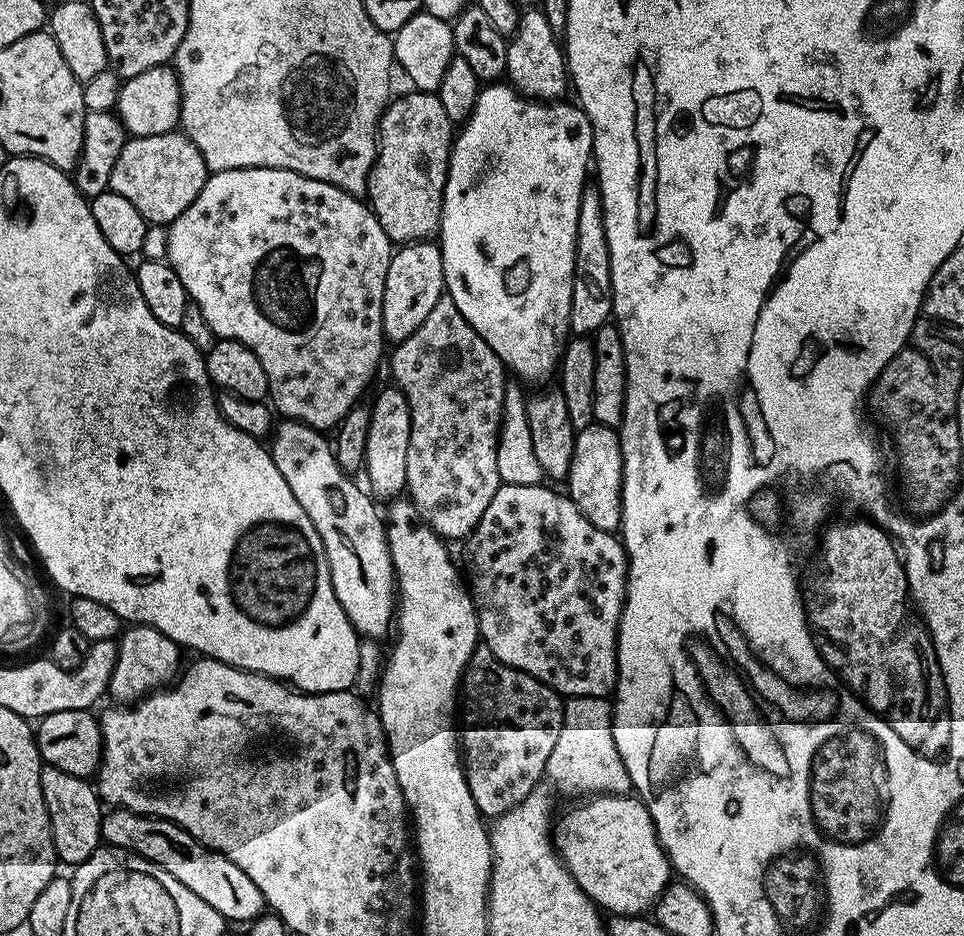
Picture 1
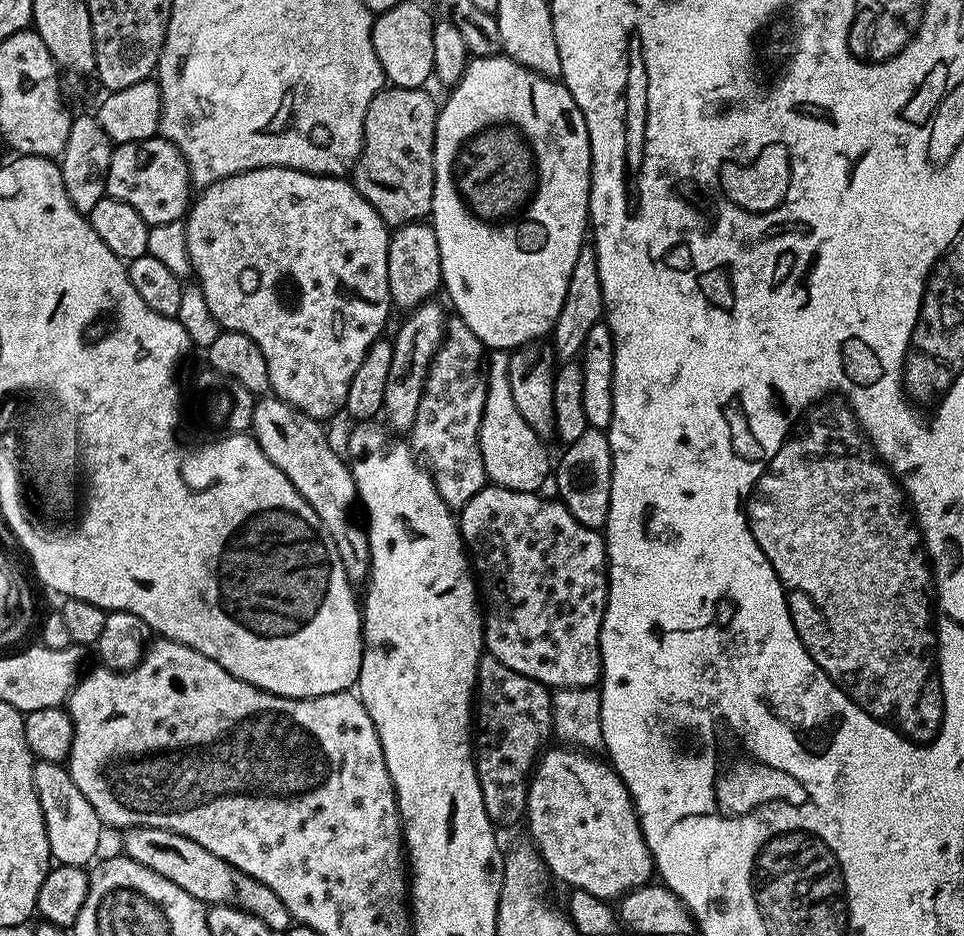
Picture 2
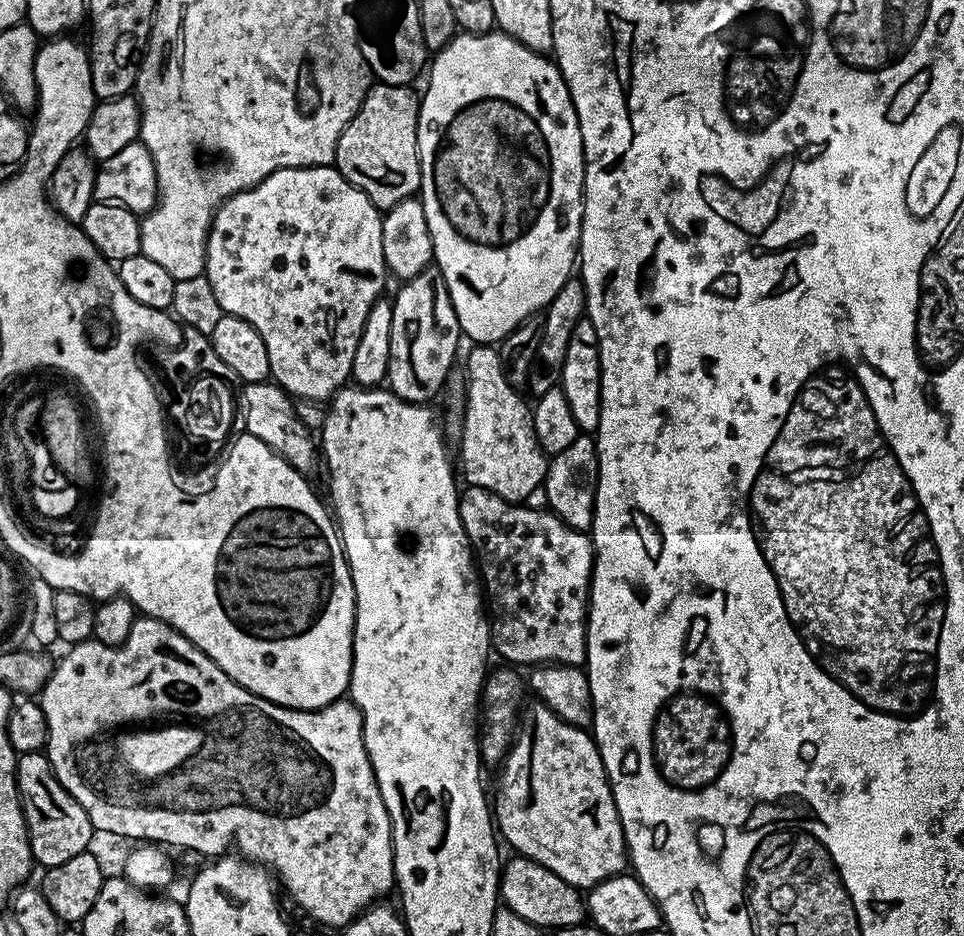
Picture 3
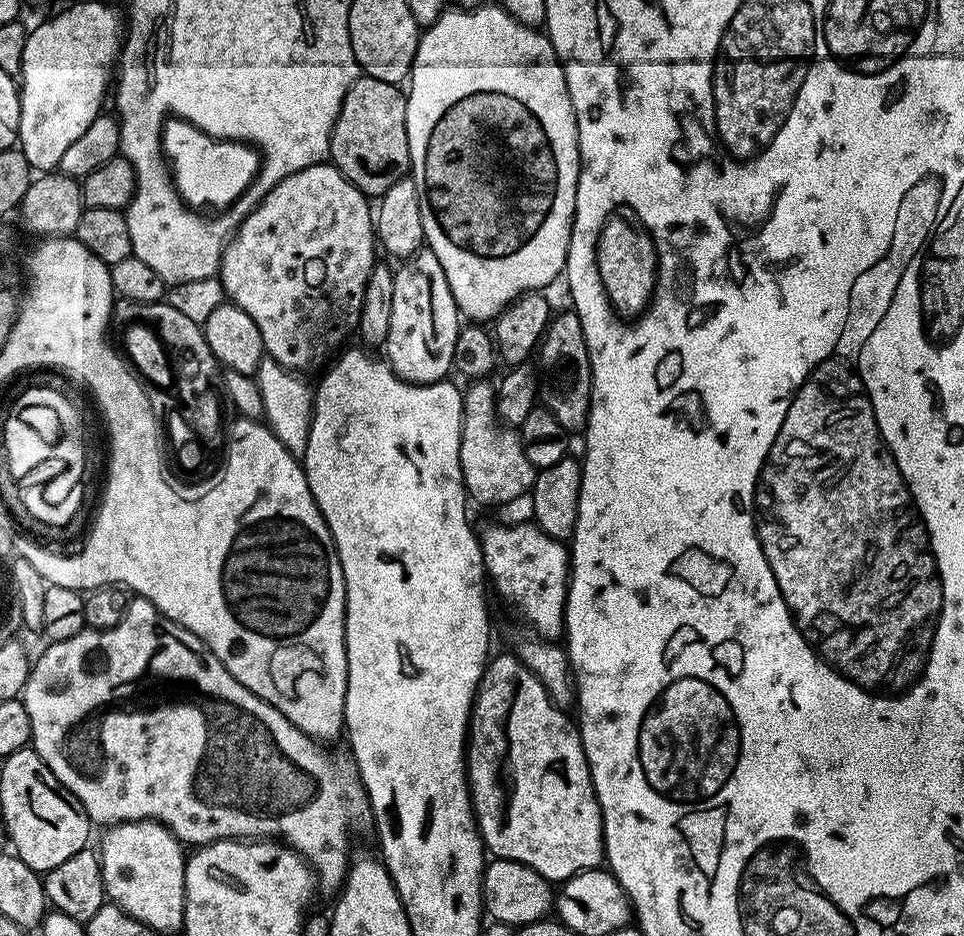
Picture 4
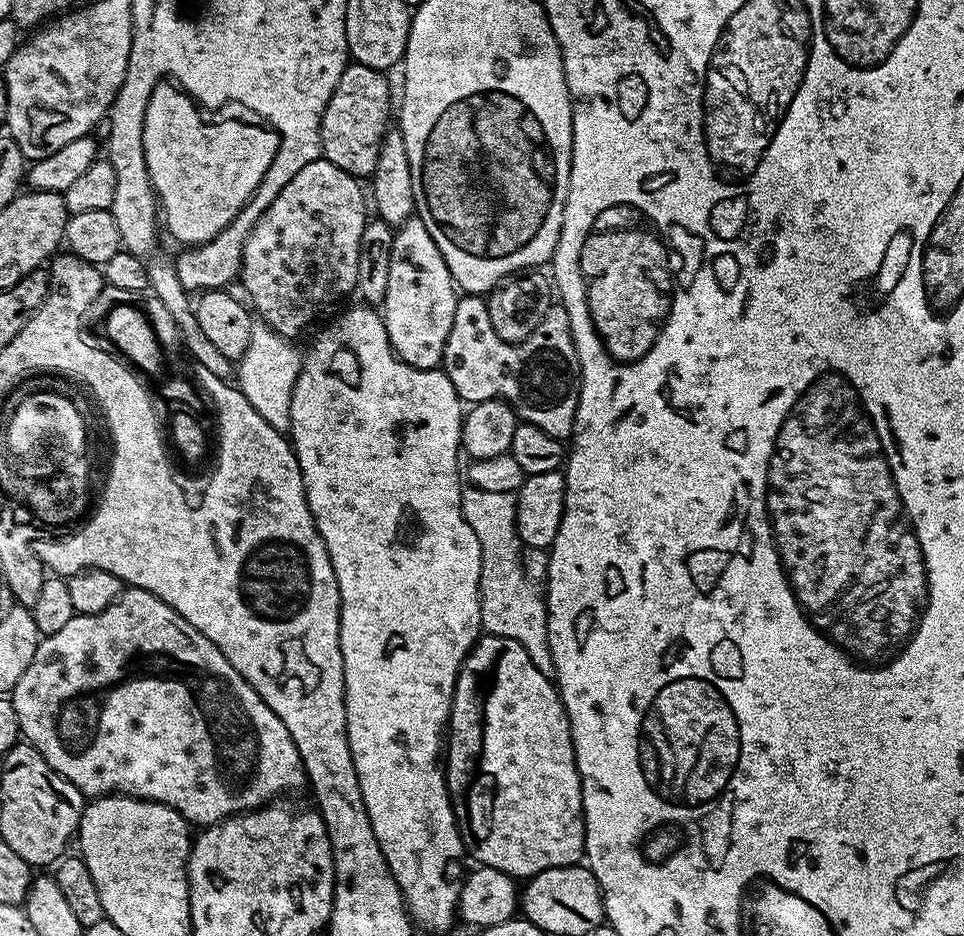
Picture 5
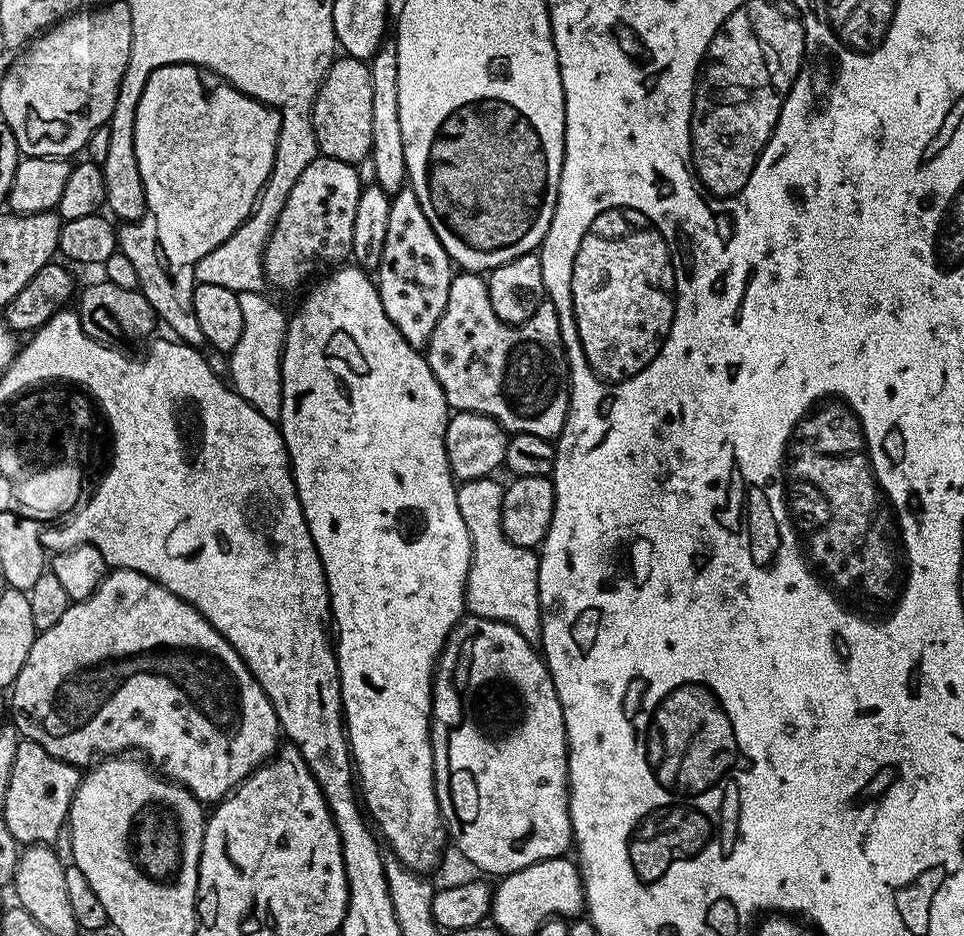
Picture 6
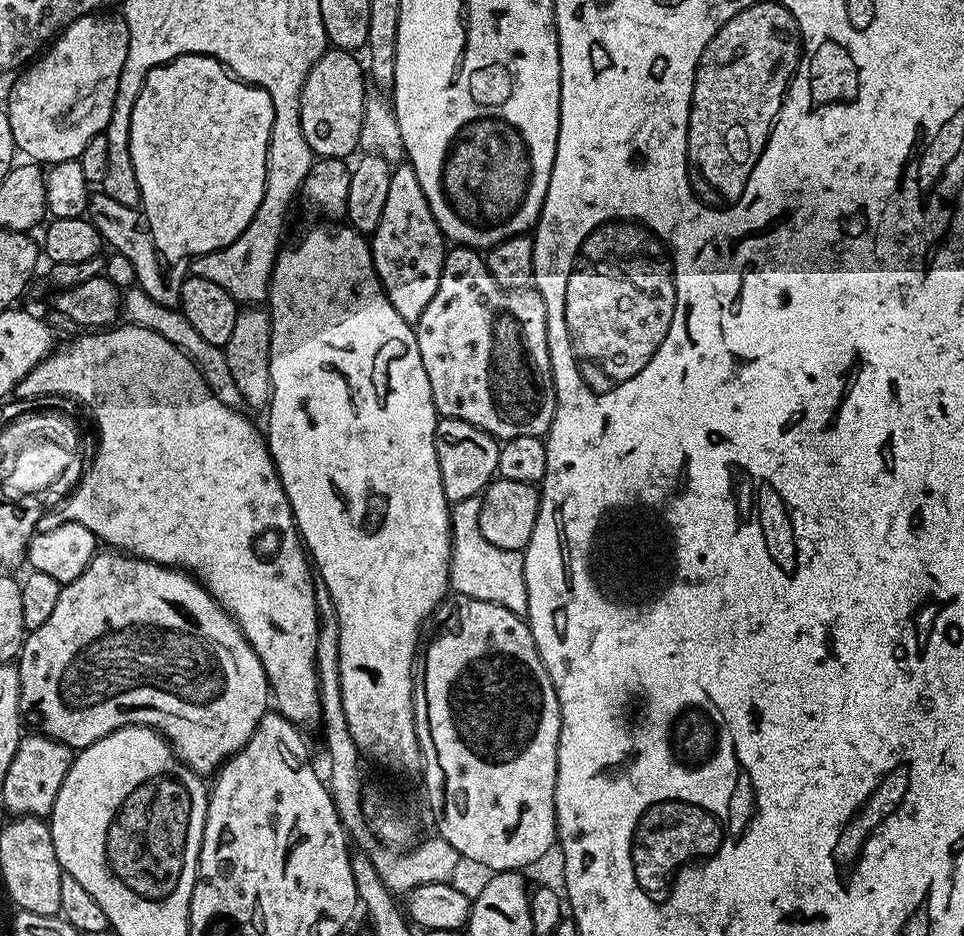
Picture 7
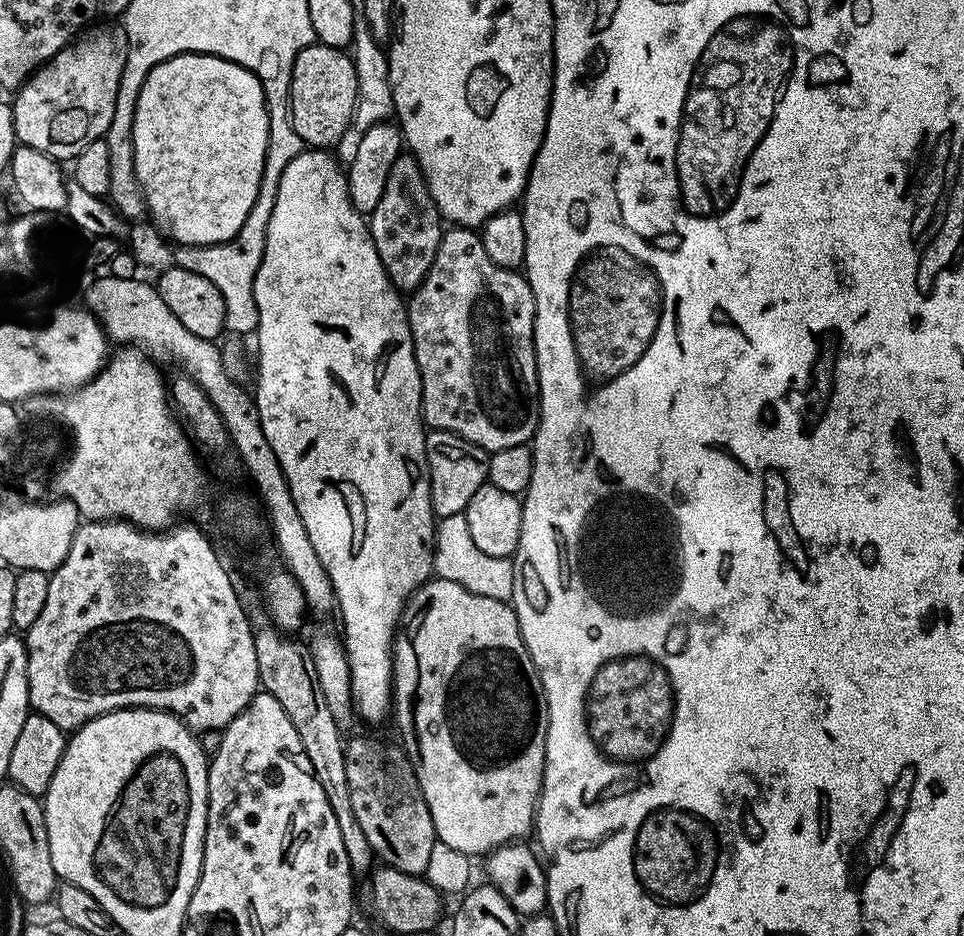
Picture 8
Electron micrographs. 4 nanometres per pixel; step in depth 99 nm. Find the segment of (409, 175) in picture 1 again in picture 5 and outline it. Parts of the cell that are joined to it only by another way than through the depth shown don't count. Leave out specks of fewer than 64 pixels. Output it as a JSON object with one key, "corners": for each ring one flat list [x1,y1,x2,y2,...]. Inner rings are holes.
{"corners":[[349,63,342,78,338,78,338,86,334,86,334,94,322,114,320,151,323,159,357,178,373,175,382,155,380,143,388,132,388,115,394,112,392,92,384,76,387,75,381,69]]}

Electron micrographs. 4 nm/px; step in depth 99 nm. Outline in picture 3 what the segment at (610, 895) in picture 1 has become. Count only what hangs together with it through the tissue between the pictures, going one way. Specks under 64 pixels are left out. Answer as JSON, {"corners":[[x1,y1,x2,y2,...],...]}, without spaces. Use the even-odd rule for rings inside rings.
{"corners":[[536,702,533,705,532,717,525,724,523,721,522,727,515,733,512,747,509,748,507,756,504,757,498,768,500,781,496,784,496,800,494,796,494,824,502,837,503,843,505,845,508,843,513,848,511,850,513,853,525,856,542,866,546,866,546,870,554,870,554,874,558,874,558,878,562,878,567,884,572,884,575,888,590,890,596,884,601,884,602,881,608,880,612,876,621,875,630,864,628,847,624,841,622,822,618,818,618,806,614,806,614,794,604,769,602,754,592,738,591,731,578,728,574,724,568,724,562,718,558,718,558,714,554,714,544,704]]}

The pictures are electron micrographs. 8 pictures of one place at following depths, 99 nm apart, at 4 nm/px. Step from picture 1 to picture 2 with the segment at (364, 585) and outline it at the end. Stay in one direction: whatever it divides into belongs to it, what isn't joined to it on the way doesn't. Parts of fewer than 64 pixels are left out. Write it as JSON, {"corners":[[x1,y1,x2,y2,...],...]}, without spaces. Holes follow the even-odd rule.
{"corners":[[271,394,257,399,253,406,251,435,256,437,266,458,270,458,270,462,274,462,274,466,278,466,278,470,290,478,294,490,298,490,298,494,310,502,314,514,322,518,326,530,330,530,334,538,334,546,338,546,338,558,342,558,348,579,364,582,368,578,368,565,372,563,368,549,368,529,361,521,360,524,356,521,358,497,352,469,345,457,340,457,332,449,324,428,321,421,302,414,302,410]]}

